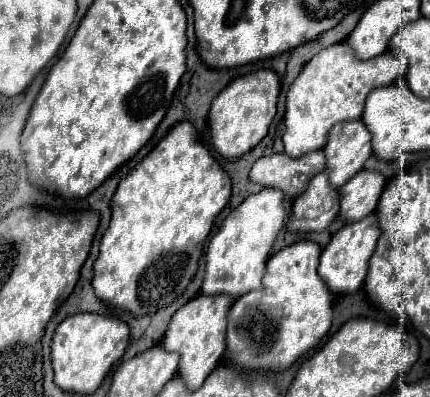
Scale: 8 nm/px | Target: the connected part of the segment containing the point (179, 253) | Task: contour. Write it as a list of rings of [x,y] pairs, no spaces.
[[[176,123],[154,151],[120,181],[112,197],[112,219],[94,263],[96,295],[134,315],[152,315],[168,307],[194,277],[204,241],[228,199],[230,179],[224,169],[198,141],[192,123]]]

